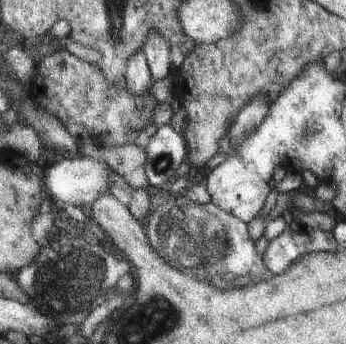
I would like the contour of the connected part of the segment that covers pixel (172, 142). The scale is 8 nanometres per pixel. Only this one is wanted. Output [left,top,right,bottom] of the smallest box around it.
[144,123,188,191]

